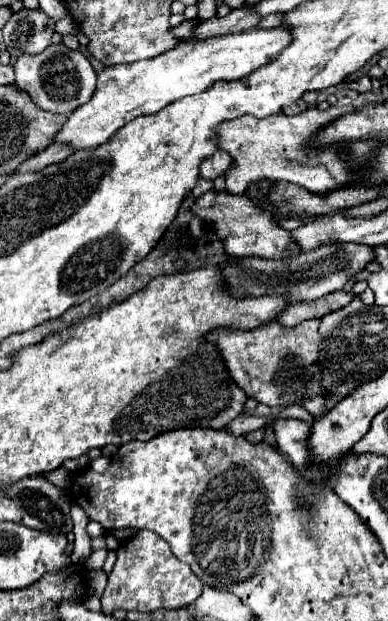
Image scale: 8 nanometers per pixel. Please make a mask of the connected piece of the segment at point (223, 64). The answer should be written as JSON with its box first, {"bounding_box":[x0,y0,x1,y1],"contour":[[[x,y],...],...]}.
{"bounding_box":[56,28,292,150],"contour":[[[250,28],[238,34],[224,34],[224,36],[212,36],[212,38],[204,38],[204,40],[182,40],[172,52],[164,52],[152,60],[138,60],[136,64],[122,64],[122,66],[112,66],[112,68],[104,68],[98,74],[98,84],[96,84],[96,92],[92,94],[92,98],[88,100],[88,104],[82,104],[80,108],[76,108],[76,112],[70,114],[70,118],[64,124],[64,130],[60,130],[56,134],[56,142],[66,142],[70,146],[74,146],[74,150],[80,148],[98,148],[100,144],[108,142],[122,126],[126,126],[128,122],[132,122],[138,116],[150,116],[160,112],[164,106],[186,98],[186,96],[194,96],[198,92],[208,90],[216,80],[226,80],[226,82],[234,82],[234,80],[242,80],[246,76],[250,76],[252,72],[256,72],[258,68],[274,62],[278,58],[278,54],[292,42],[292,32],[288,32],[288,28]]]}

